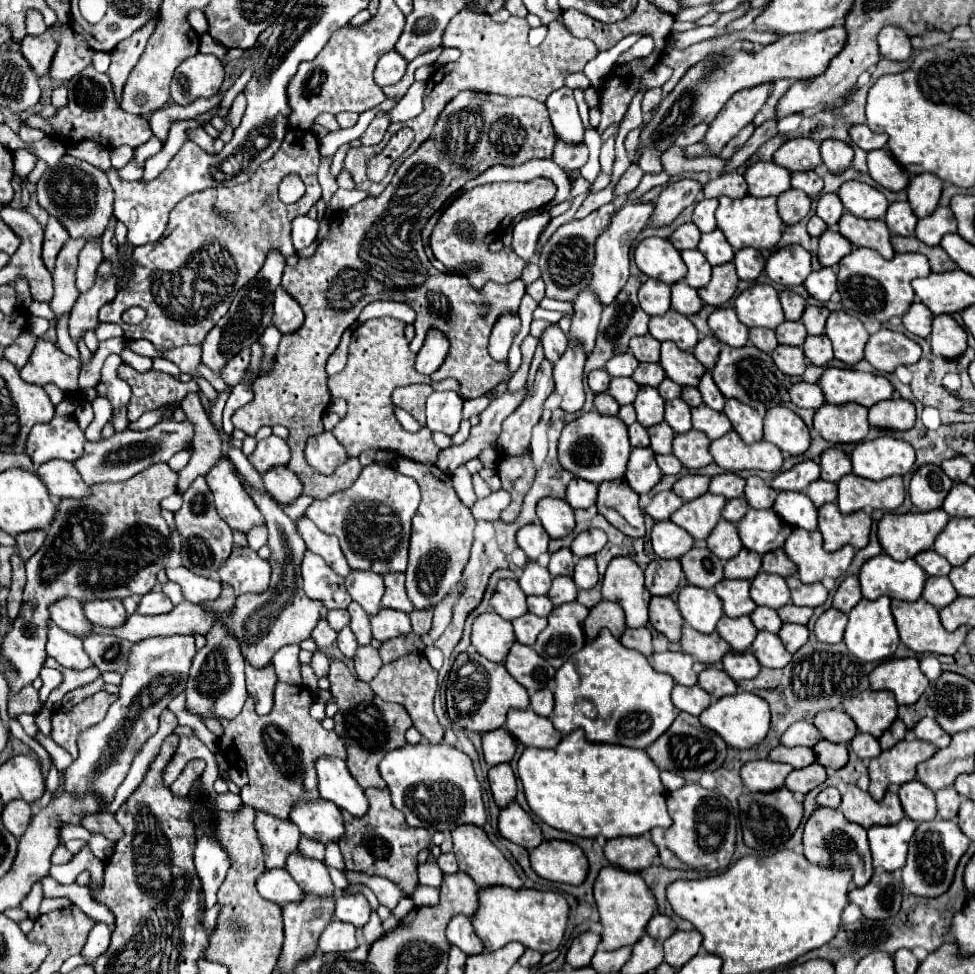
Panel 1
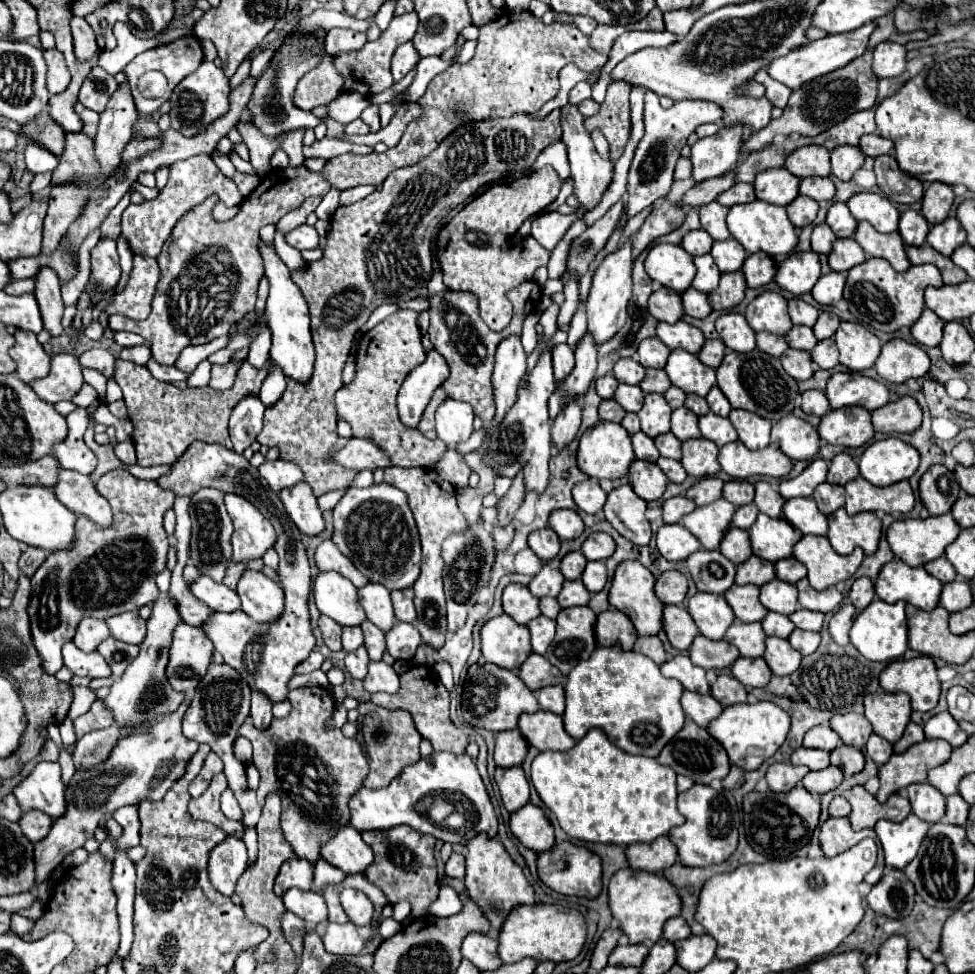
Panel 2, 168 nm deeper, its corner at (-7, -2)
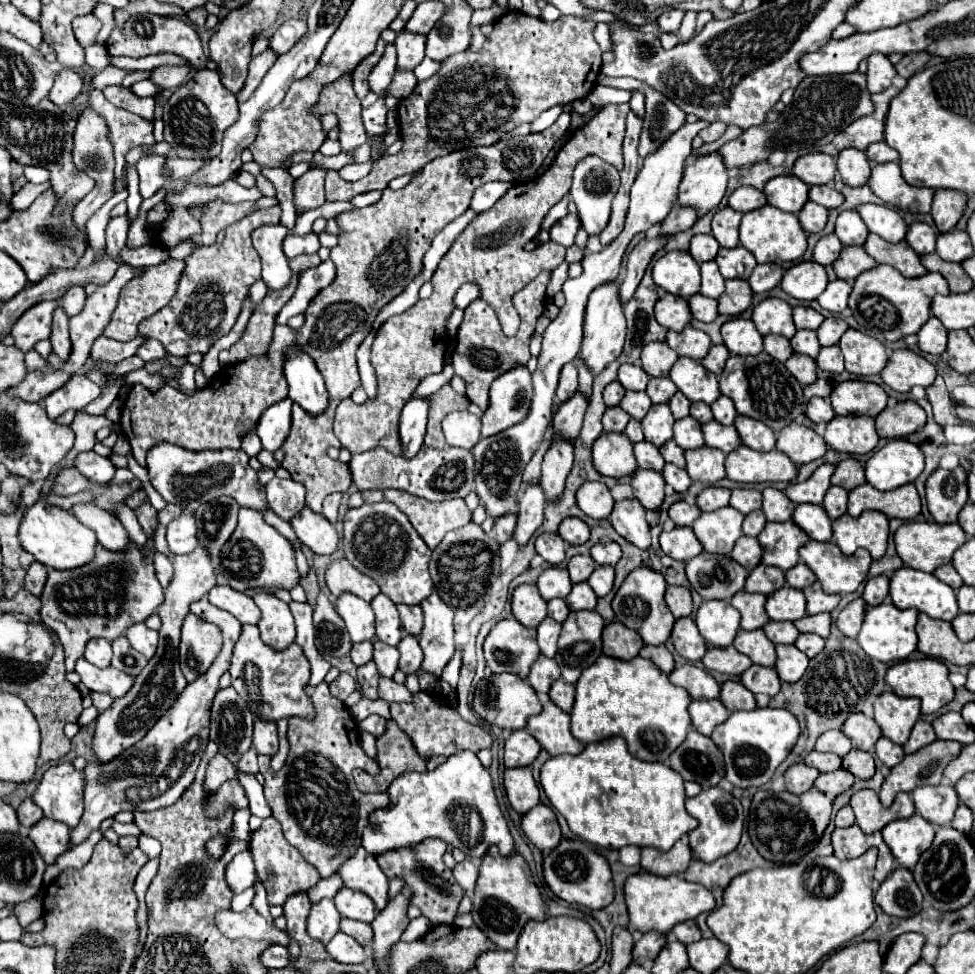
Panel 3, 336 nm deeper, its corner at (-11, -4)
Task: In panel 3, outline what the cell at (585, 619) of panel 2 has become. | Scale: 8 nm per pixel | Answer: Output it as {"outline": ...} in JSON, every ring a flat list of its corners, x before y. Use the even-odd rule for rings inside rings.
{"outline":[[579,610,567,616,559,638,559,652,555,656,563,680,575,684,581,672,603,654,603,626,605,622,595,610]]}

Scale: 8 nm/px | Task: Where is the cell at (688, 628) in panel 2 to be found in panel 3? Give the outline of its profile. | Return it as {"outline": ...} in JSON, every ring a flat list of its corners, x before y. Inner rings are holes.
{"outline":[[679,618,673,626,673,634,671,634,671,640,673,640,673,646,675,650,691,660,691,662,697,662,703,658,705,650,707,650,707,644,703,640,703,636,699,634,697,630,697,624,691,620,691,618]]}

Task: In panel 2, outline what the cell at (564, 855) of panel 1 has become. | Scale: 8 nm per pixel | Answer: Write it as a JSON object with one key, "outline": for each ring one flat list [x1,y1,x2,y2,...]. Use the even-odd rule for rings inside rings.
{"outline":[[571,842,555,844,551,850,541,852,537,860,537,874,543,880,545,886,549,886,555,892,569,894,569,896,583,896,583,898,595,898,601,890,601,862,599,856,589,852,587,848,575,846]]}

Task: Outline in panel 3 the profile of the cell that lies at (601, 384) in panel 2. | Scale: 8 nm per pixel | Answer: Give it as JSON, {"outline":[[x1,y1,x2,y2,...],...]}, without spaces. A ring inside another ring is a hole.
{"outline":[[611,382,611,384,605,388,605,392,603,392,605,404,607,404,607,406,617,406,617,404,621,402,623,394,625,394,625,388,623,388,619,382]]}

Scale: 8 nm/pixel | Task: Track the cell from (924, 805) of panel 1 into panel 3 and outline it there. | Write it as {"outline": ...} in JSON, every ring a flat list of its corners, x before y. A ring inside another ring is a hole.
{"outline":[[949,784,921,786,913,792,913,802,919,816,927,818,935,826,943,826,951,824,953,814,959,806,959,796]]}

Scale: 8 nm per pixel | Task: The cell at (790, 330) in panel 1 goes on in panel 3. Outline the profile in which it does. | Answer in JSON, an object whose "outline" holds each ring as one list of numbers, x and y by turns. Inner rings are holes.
{"outline":[[797,330,797,334,791,338,791,346,799,354,807,354,811,358,817,358,821,344,817,340,817,332,813,330]]}

